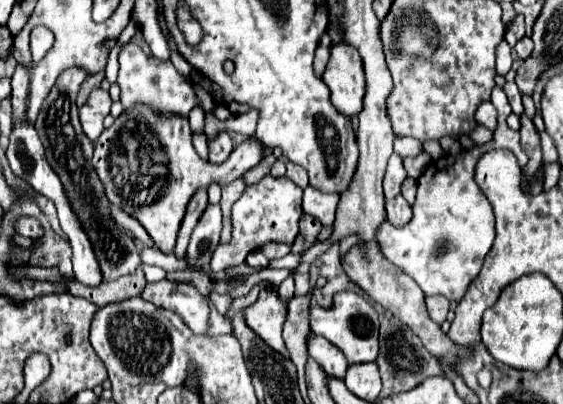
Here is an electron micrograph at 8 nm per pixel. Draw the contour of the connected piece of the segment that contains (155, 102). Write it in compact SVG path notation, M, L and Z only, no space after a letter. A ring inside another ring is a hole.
M126 43L120 49L118 62L117 83L122 89L120 101L122 101L124 109L130 109L130 105L134 105L134 103L148 103L156 111L162 111L162 113L188 115L192 107L200 105L194 91L192 91L192 85L186 81L186 77L182 77L174 69L174 65L170 61L160 61L156 57L146 57L138 45Z

